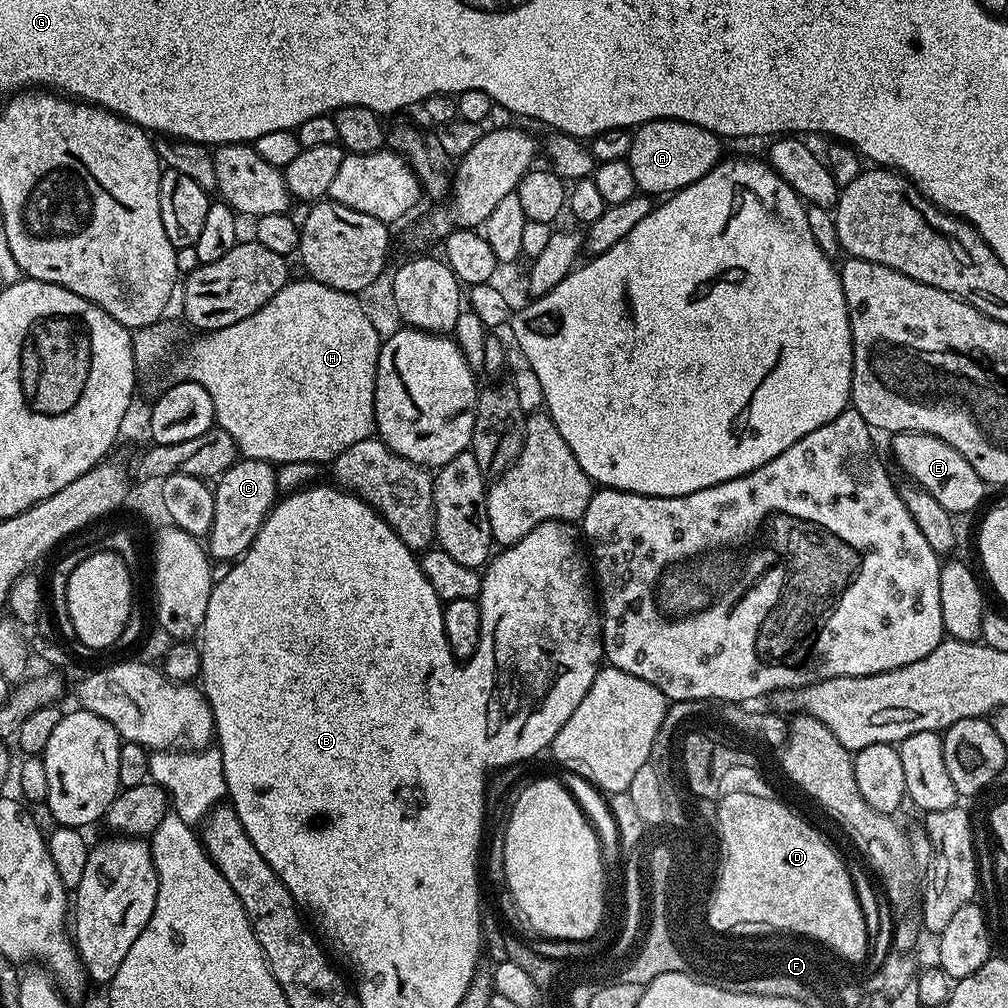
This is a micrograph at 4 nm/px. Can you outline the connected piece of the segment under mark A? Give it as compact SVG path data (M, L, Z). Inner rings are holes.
M652 120L635 129L626 159L630 170L634 170L637 189L653 198L660 198L698 182L698 178L720 163L720 144L721 137L697 124L681 120Z

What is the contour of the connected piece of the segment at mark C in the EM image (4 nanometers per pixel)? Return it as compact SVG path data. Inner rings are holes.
M237 459L214 484L214 520L206 537L206 551L213 561L235 562L244 555L262 522L278 499L277 469L264 460Z

